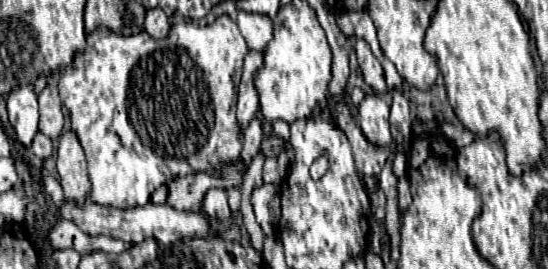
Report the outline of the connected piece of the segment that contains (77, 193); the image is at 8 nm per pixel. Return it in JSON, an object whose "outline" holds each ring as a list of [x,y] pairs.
{"outline":[[[66,131],[58,145],[58,177],[64,197],[78,203],[88,199],[90,181],[86,171],[86,157],[74,131]]]}

